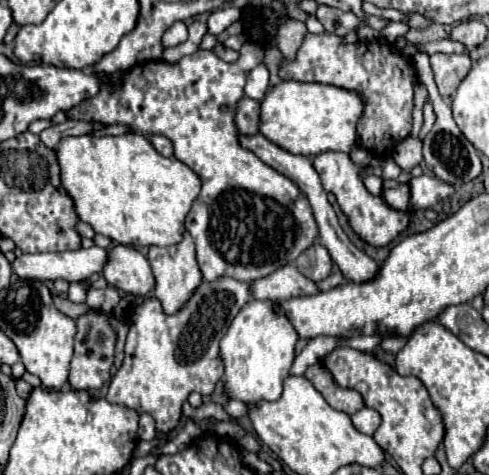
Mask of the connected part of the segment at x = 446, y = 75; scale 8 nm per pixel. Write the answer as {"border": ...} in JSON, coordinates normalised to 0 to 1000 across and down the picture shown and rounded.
{"border":[[[883,114],[879,135],[900,198],[920,202],[941,181],[945,164],[957,156],[965,126],[957,118],[937,114]]]}

